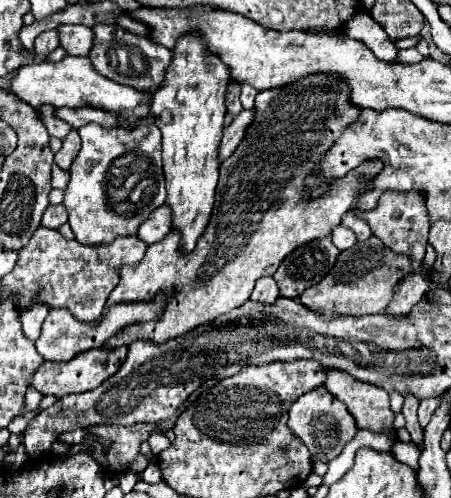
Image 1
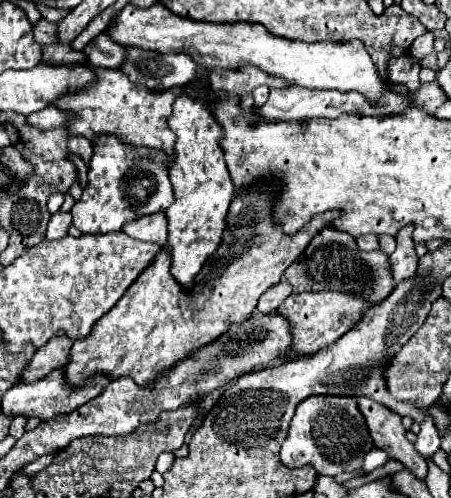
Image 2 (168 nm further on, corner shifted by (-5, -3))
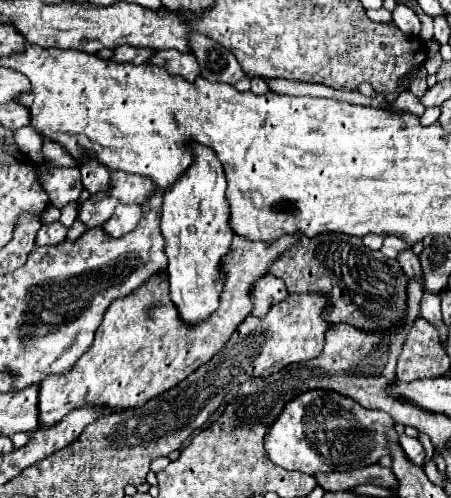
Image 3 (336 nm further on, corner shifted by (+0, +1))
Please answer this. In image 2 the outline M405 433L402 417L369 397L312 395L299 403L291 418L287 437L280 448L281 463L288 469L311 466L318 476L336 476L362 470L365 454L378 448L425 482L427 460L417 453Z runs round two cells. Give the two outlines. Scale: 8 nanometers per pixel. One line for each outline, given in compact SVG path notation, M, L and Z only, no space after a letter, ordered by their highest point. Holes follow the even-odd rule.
M312 395L299 403L280 448L282 465L288 469L315 468L318 476L336 476L362 470L365 454L375 448L357 398Z
M358 397L357 402L361 414L365 416L375 448L386 451L389 458L399 461L404 469L408 469L417 479L425 482L427 460L417 453L414 444L405 436L402 417L369 397Z

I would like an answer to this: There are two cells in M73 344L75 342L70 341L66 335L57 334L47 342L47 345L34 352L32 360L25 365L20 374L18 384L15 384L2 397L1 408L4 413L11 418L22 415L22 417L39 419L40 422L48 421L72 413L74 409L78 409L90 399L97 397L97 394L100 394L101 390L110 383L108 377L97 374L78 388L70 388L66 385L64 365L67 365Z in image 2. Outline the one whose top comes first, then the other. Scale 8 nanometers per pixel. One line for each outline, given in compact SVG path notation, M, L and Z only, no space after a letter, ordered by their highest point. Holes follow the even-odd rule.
M57 334L47 345L34 352L32 360L25 365L19 376L20 382L35 382L53 370L64 369L69 360L71 346L75 344L64 334Z
M56 369L47 376L35 382L18 382L12 389L4 393L1 401L1 408L9 417L36 418L40 422L48 421L58 416L63 416L72 413L74 409L78 409L81 405L88 403L90 399L97 397L101 390L110 383L110 379L105 376L95 375L90 380L87 380L85 385L78 388L70 388L66 385L64 369Z

